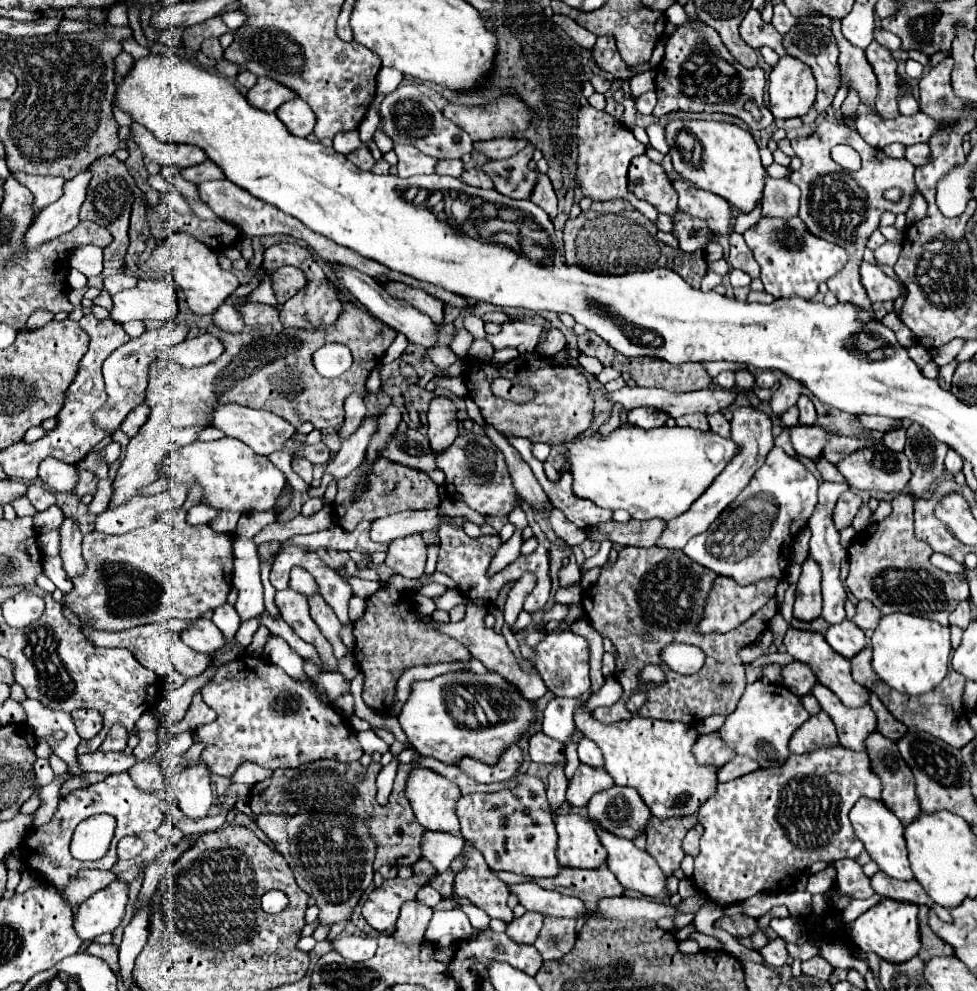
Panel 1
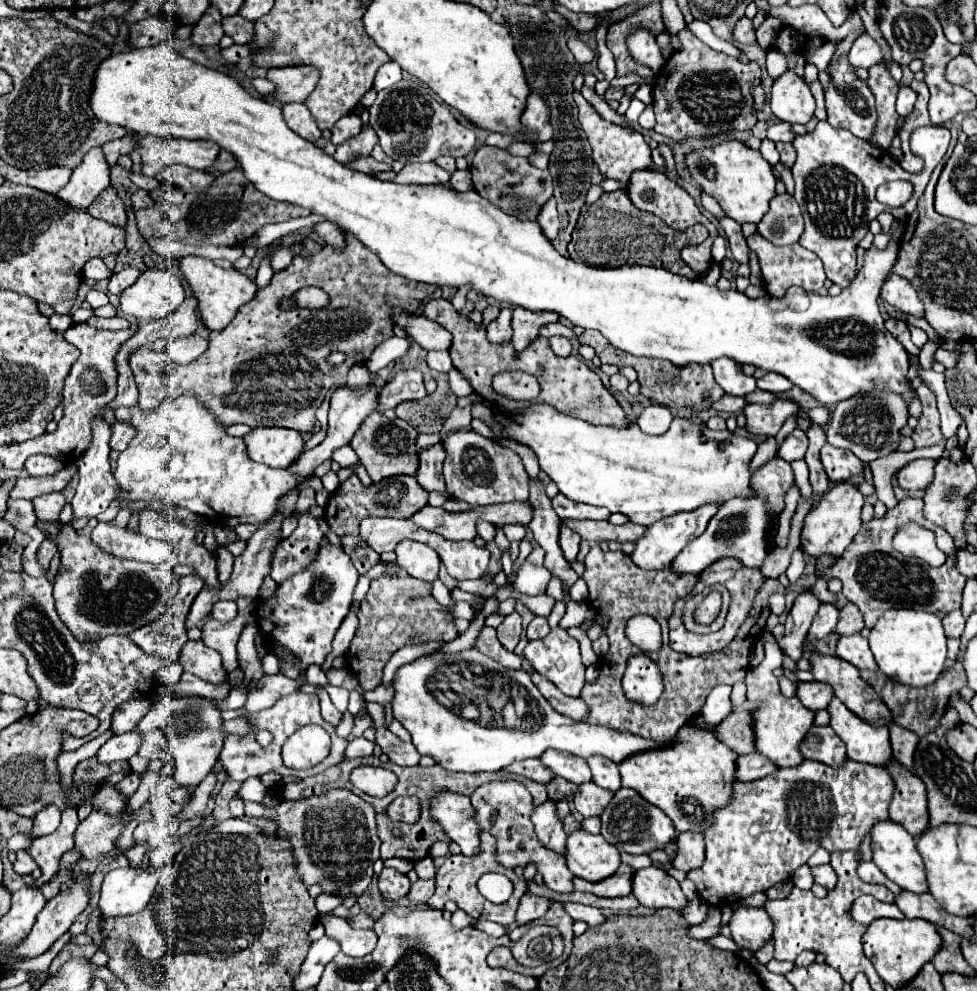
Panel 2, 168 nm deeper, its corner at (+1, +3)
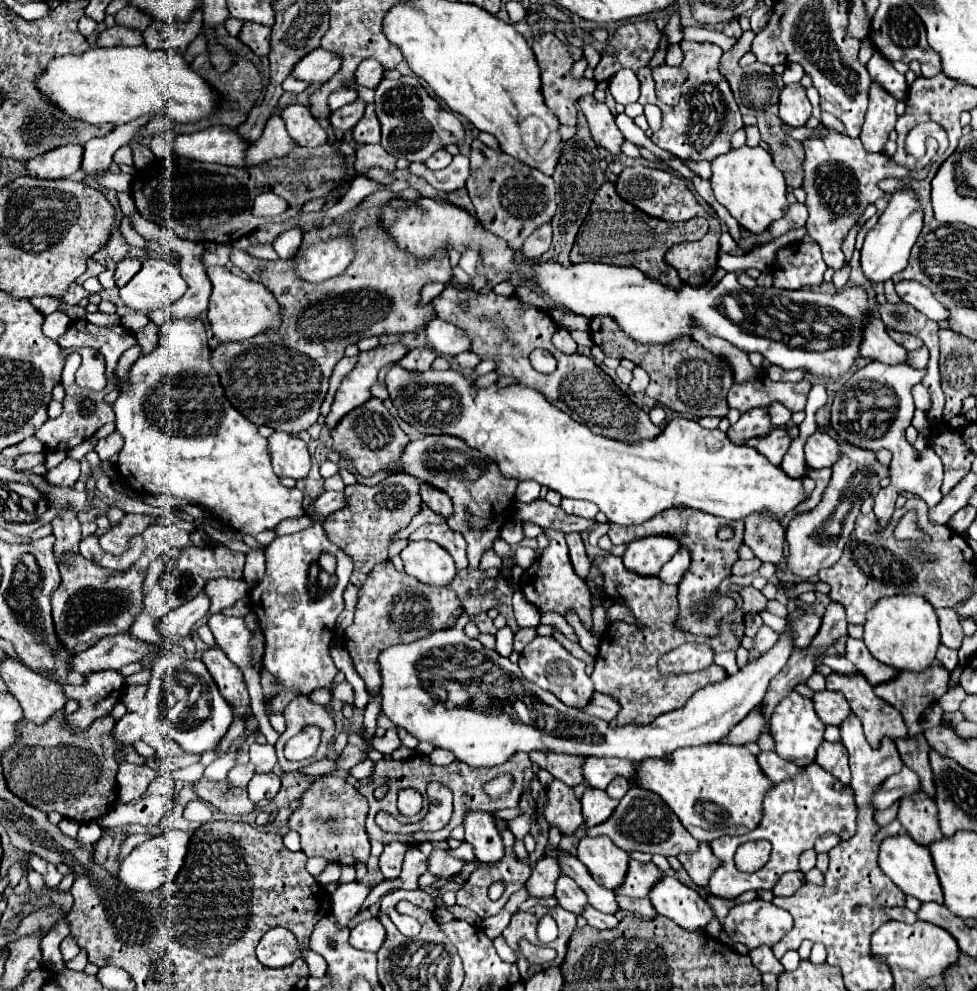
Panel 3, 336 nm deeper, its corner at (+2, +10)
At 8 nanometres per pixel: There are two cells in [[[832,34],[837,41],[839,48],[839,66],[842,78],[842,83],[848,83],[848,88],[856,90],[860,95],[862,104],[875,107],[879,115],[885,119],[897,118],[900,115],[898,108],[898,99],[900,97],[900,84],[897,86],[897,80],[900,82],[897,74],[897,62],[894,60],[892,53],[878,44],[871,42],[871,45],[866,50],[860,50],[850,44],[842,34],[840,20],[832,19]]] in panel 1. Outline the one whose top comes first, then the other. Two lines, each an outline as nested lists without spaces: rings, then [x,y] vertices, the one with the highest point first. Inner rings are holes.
[[[832,19],[832,34],[839,48],[839,66],[842,83],[848,83],[848,88],[856,90],[862,104],[874,103],[878,93],[878,82],[873,67],[867,61],[865,51],[856,48],[842,34],[840,20]]]
[[[876,41],[871,42],[871,45],[864,51],[878,82],[874,107],[885,119],[897,118],[900,115],[898,99],[901,89],[900,84],[897,86],[897,80],[900,82],[897,62],[891,55],[892,53]]]

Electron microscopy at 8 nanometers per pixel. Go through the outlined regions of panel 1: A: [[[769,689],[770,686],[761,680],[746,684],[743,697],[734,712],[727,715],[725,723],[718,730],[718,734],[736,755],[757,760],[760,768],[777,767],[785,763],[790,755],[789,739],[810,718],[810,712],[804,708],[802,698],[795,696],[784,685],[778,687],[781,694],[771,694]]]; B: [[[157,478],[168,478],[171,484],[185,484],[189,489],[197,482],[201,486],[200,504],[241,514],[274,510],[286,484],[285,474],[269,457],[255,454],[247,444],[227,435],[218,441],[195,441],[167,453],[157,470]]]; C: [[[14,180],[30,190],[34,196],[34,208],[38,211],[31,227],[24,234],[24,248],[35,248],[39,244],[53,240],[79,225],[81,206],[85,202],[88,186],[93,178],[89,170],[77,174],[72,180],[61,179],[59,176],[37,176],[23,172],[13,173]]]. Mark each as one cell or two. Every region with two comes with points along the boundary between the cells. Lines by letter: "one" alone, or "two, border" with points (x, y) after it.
A: one
B: one
C: two, border (65, 180), (62, 194), (38, 211)

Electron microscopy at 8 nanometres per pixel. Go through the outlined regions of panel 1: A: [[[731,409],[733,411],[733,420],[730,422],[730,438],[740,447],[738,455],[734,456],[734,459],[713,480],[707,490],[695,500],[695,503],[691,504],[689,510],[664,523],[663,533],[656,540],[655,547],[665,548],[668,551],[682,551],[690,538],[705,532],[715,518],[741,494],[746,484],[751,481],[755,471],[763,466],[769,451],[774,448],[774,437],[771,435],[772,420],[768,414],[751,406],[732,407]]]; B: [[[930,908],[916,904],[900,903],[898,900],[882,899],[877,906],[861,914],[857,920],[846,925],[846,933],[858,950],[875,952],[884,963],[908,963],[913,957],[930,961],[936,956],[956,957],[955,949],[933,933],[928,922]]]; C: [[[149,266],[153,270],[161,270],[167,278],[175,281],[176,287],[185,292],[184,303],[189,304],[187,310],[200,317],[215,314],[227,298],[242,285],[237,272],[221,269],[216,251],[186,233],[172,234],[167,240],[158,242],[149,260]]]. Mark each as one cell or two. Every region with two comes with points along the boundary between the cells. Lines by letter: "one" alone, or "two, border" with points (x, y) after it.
A: one
B: two, border (919, 907), (917, 919), (921, 946), (917, 954), (918, 956)
C: one

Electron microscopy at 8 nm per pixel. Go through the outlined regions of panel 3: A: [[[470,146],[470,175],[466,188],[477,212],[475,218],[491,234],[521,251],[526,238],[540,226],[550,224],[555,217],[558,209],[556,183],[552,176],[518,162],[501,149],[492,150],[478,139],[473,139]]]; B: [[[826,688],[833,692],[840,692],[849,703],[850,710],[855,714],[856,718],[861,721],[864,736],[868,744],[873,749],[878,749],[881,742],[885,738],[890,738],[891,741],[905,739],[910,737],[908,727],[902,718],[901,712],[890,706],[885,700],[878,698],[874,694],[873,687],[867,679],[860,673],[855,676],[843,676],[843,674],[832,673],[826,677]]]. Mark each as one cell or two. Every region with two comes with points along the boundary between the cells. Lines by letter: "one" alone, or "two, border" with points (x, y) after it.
A: one
B: one

